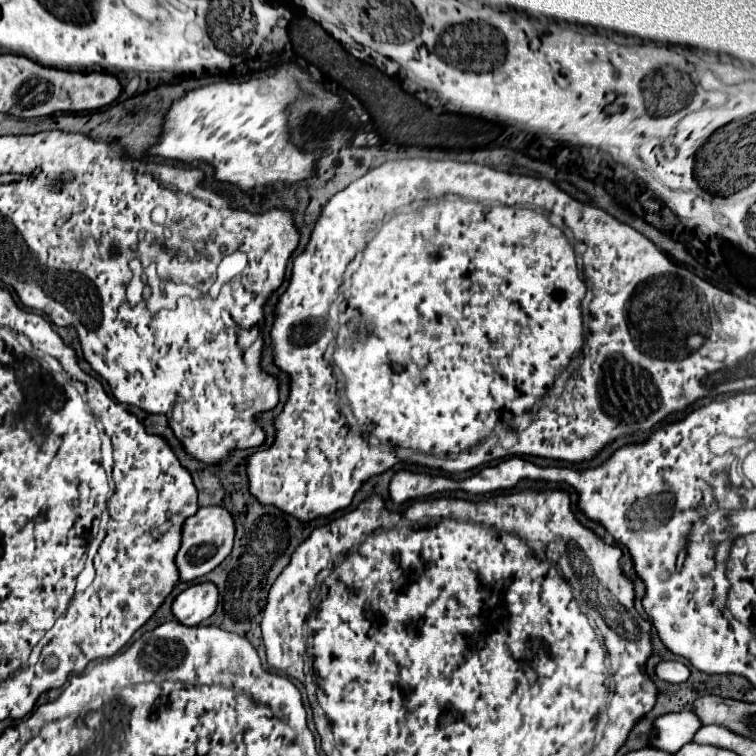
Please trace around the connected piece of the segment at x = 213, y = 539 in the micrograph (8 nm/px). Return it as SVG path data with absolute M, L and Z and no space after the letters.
M206 506L206 508L200 508L194 516L190 516L184 524L182 548L176 556L176 566L180 570L180 580L190 582L190 580L196 580L196 578L212 572L232 552L234 534L236 534L236 526L234 526L232 514L226 508Z

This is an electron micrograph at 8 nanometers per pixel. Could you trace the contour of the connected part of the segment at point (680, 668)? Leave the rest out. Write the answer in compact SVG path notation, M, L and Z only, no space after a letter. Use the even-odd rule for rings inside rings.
M660 662L656 666L656 674L658 674L660 680L680 684L680 682L686 682L688 680L690 668L686 664L682 664L682 662Z

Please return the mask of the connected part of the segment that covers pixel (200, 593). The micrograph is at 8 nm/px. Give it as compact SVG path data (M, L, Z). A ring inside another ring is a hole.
M200 582L186 588L172 604L174 616L184 626L198 626L202 620L210 618L218 606L218 588L210 582Z

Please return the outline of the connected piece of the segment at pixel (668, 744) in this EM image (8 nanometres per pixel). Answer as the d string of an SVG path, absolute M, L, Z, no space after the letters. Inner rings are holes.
M682 710L660 716L656 722L656 736L652 738L652 746L664 752L678 752L684 744L692 742L700 724L700 718L694 712Z

